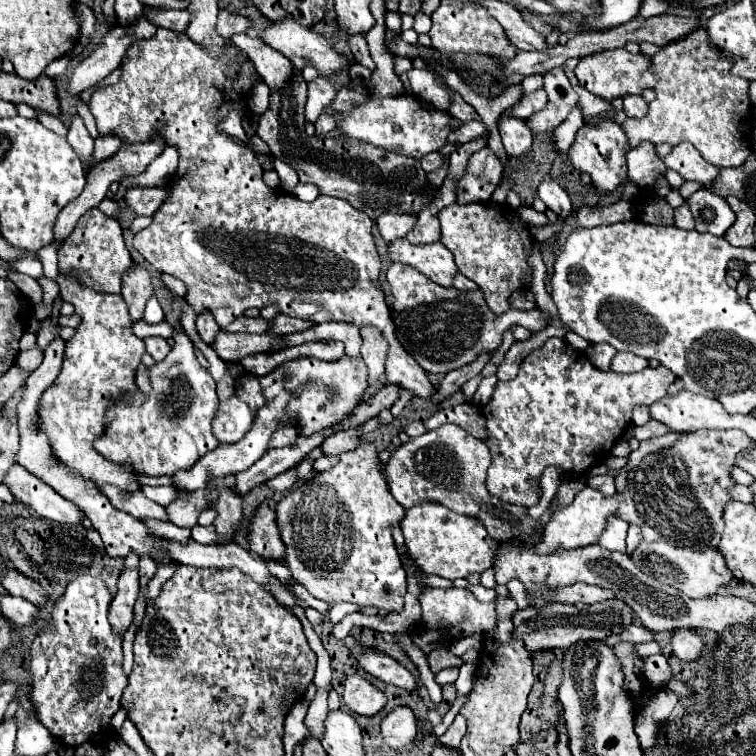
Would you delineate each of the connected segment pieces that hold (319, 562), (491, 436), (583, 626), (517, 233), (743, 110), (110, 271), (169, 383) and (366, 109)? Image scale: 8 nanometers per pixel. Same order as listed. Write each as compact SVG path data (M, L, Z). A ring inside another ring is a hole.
M362 443L358 449L354 451L348 451L348 453L342 453L340 455L340 461L330 469L330 471L324 471L324 473L316 473L312 479L308 479L302 487L298 489L292 489L278 505L276 505L276 517L278 517L278 527L280 527L280 535L282 535L282 541L286 545L286 559L284 559L284 565L292 571L294 579L304 585L308 589L310 595L314 595L316 599L322 599L322 601L328 601L330 605L334 603L356 603L360 607L376 607L376 609L384 609L384 611L402 611L404 607L404 595L406 595L406 569L400 561L400 555L396 551L396 545L394 545L394 539L392 539L392 525L394 523L400 523L400 519L404 519L404 507L392 497L390 489L388 489L388 483L386 483L386 477L382 473L382 463L378 459L378 449L374 443Z
M548 339L542 347L534 349L520 365L520 371L516 379L512 381L498 381L496 391L482 407L482 413L486 417L488 427L488 439L486 445L492 453L492 465L488 467L488 491L496 497L500 497L506 503L516 505L536 505L540 501L538 489L528 483L530 477L542 477L542 471L548 465L562 467L564 471L570 471L574 475L588 473L592 467L600 465L604 459L608 459L614 443L622 437L624 429L628 429L632 421L632 409L638 405L650 407L650 403L656 403L656 399L662 399L666 395L668 385L676 379L676 375L666 367L646 367L636 373L614 373L614 371L600 371L594 367L588 357L582 351L572 349L564 339Z
M608 599L604 603L596 603L578 611L574 605L552 603L544 609L528 607L514 615L514 637L522 639L528 651L544 651L550 647L570 647L576 641L584 639L604 639L608 635L620 635L634 621L634 611L630 605L620 599Z
M496 201L470 205L452 203L438 213L438 219L442 227L440 243L452 251L458 271L482 289L490 311L498 315L506 313L510 309L510 295L522 291L524 275L532 273L532 267L528 265L534 247L530 227L518 217L516 209Z
M704 27L692 31L688 37L662 47L654 55L654 71L658 75L656 99L650 103L646 117L626 119L624 131L630 147L642 141L678 145L690 141L702 157L716 167L738 167L752 153L754 115L748 99L748 81L730 73L732 61L720 59L718 51L710 47Z
M90 209L86 215L82 215L70 239L66 239L62 249L58 251L58 261L60 273L76 271L86 285L94 287L96 291L108 293L120 293L122 275L132 265L132 257L126 249L120 223L116 219L106 217L100 209Z
M176 329L176 345L168 357L150 369L152 395L144 401L138 393L132 405L116 403L108 413L110 421L102 437L94 441L100 455L114 463L130 463L138 473L160 477L190 469L202 455L218 447L212 435L212 417L218 407L216 383L198 363L192 341Z
M412 95L398 97L368 97L368 101L356 107L350 113L344 113L344 121L338 121L344 137L360 139L372 143L382 149L390 149L394 153L402 153L406 157L422 159L424 155L438 151L446 145L446 137L450 133L450 115L446 111L434 109L428 101L416 99Z

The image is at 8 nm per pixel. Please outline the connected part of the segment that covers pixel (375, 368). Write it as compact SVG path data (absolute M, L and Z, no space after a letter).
M360 327L360 335L364 339L362 343L362 359L368 365L368 373L370 373L370 385L376 383L376 379L384 373L384 363L386 363L386 339L382 339L382 335L378 335L378 331L374 331L374 327Z

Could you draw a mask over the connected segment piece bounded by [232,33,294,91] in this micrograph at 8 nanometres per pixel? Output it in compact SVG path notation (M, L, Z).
M238 33L232 35L232 41L248 55L248 59L256 65L258 75L272 91L282 89L288 83L288 79L294 77L294 67L290 59L286 59L282 53L274 51L272 47L266 47L262 39L250 37L246 33Z

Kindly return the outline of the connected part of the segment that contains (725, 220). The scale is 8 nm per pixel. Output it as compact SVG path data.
M700 189L688 199L690 211L700 233L712 233L722 237L734 223L736 215L724 201L724 197L714 195L712 191Z

